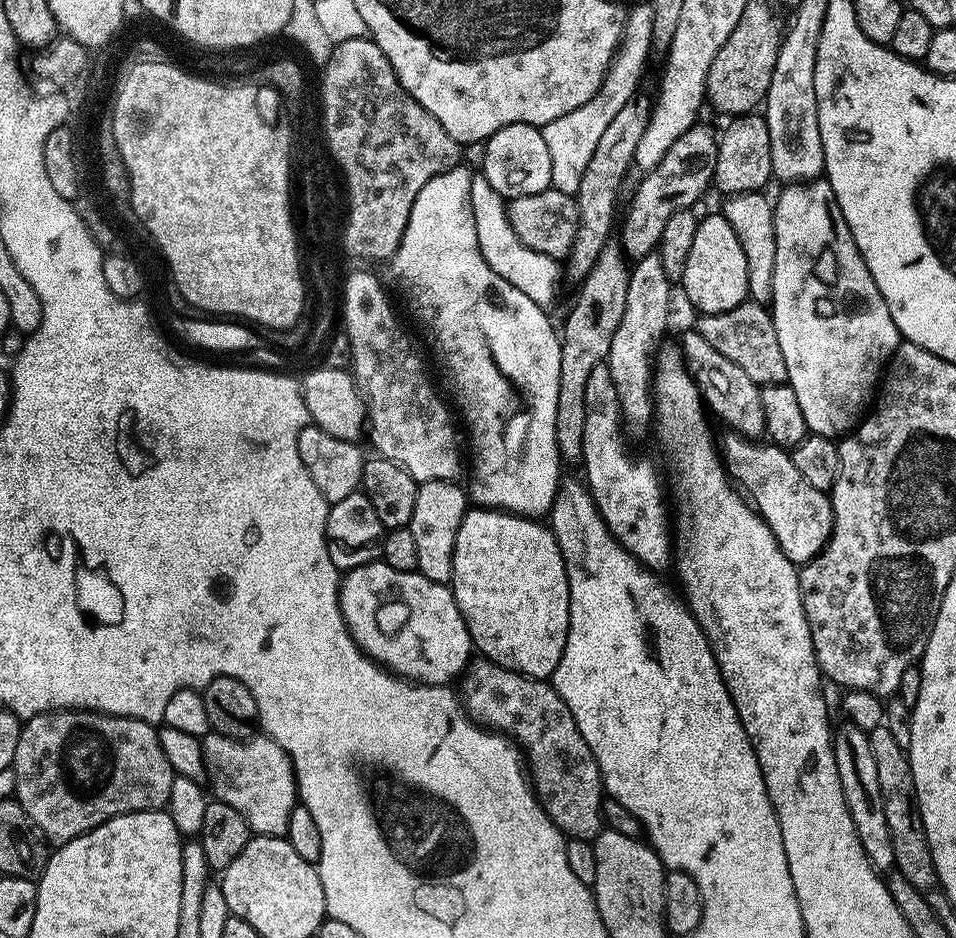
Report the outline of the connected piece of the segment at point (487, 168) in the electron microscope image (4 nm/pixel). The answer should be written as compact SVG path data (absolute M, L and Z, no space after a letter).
M515 124L498 130L483 145L482 179L498 196L511 198L538 194L552 187L552 163L543 131L534 124Z

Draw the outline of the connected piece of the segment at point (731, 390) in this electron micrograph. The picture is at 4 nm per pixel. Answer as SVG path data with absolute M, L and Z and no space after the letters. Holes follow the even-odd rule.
M688 330L682 343L684 363L688 365L688 372L695 378L700 387L700 395L707 407L724 424L729 424L731 431L738 436L760 438L765 435L766 418L762 414L761 385L749 378L739 366L734 366L730 358L718 354L702 334ZM713 408L713 409L712 409Z

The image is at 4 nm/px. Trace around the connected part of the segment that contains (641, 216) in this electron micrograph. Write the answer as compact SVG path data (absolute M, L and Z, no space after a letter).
M697 122L670 150L666 150L666 158L654 166L654 170L643 173L640 185L628 204L628 217L624 220L624 240L622 247L625 257L635 262L651 252L657 251L662 238L662 230L666 230L666 222L675 212L683 212L693 207L692 203L712 184L714 162L718 154L717 133L711 132L704 122Z

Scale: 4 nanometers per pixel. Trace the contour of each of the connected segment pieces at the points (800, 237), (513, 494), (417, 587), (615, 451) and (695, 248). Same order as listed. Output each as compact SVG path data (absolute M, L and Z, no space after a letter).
M817 178L781 189L772 210L776 253L770 311L774 330L778 330L782 358L786 358L786 383L794 390L798 406L802 406L809 433L840 438L851 433L869 411L882 373L902 343L902 337L894 318L890 318L886 298L882 298L854 242L850 226L846 226L846 218L842 218L828 179Z
M459 163L459 164L456 164L456 165L455 165L455 166L453 166L453 167L452 167L452 168L451 168L451 169L450 169L450 170L446 170L446 171L445 171L445 172L443 172L443 173L442 173L442 174L438 174L438 175L437 175L437 176L435 176L435 177L434 177L434 178L430 178L430 182L426 182L426 186L422 186L422 190L418 190L418 198L414 198L414 206L413 206L413 207L412 207L412 209L411 209L411 210L410 210L410 222L409 222L409 223L408 223L408 225L407 225L407 226L406 226L406 234L402 234L402 242L401 242L401 243L400 243L400 245L399 245L399 246L398 246L398 250L397 250L397 251L396 251L396 254L395 254L395 256L393 256L393 257L392 257L392 259L391 259L391 261L390 261L390 267L392 267L392 276L393 276L393 278L394 278L394 279L396 279L396 280L397 280L397 282L398 282L398 283L400 283L400 288L401 288L401 290L402 290L402 291L404 291L404 300L405 300L405 302L406 302L406 303L408 303L408 308L409 308L409 310L410 310L410 311L412 311L412 316L413 316L413 318L414 318L414 319L416 319L416 320L417 320L417 322L418 322L418 323L420 323L420 324L421 324L421 326L422 326L422 327L424 327L424 328L425 328L425 330L426 330L426 331L428 331L428 332L429 332L429 334L430 334L430 335L432 335L432 344L433 344L433 346L434 346L434 347L436 347L436 352L437 352L437 354L438 354L438 355L440 355L440 360L441 360L441 362L442 362L442 363L444 363L444 368L445 368L445 370L446 370L446 371L448 371L448 380L449 380L449 382L450 382L450 383L452 383L452 392L453 392L453 394L454 394L454 395L456 395L456 404L457 404L457 405L456 405L456 404L455 404L455 407L456 407L456 408L457 408L457 409L458 409L458 416L459 416L459 419L460 419L460 420L461 420L461 421L462 421L462 424L463 424L463 420L462 420L462 419L464 419L464 424L465 424L465 426L466 426L466 427L468 427L468 436L469 436L469 438L470 438L470 439L472 439L472 488L471 488L471 487L470 487L470 500L471 500L471 503L472 503L472 504L473 504L473 505L476 505L476 506L479 506L479 507L482 507L482 508L499 508L499 509L500 509L500 511L502 511L502 512L513 512L513 514L514 514L514 515L516 515L516 516L530 516L530 517L533 517L533 518L544 518L544 517L547 517L547 516L548 516L548 515L549 515L549 513L551 513L551 510L552 510L552 503L553 503L553 502L554 502L554 498L555 498L555 497L556 497L556 491L557 491L557 490L559 490L559 488L560 488L560 482L561 482L561 479L562 479L562 473L560 473L560 467L562 467L562 461L561 461L561 459L560 459L560 451L559 451L559 450L558 450L558 446L557 446L557 445L556 445L556 435L555 435L555 434L554 434L554 414L558 414L558 374L559 374L559 373L560 373L560 336L559 336L559 335L558 335L558 332L557 332L557 329L556 329L556 332L555 332L555 330L554 330L554 329L552 329L552 324L551 324L551 322L550 322L550 321L548 321L548 316L547 316L547 314L546 314L546 313L544 313L544 312L547 312L547 311L545 311L545 309L544 309L544 308L543 308L543 307L541 307L541 305L538 305L538 304L535 304L535 302L533 302L533 301L532 301L532 300L531 300L531 299L530 299L530 298L526 298L526 294L522 294L522 290L518 290L518 286L510 286L510 282L506 282L506 278L502 278L502 277L501 277L501 276L499 276L499 275L498 275L498 274L494 274L494 270L490 270L490 266L489 266L489 265L488 265L488 263L487 263L487 262L486 262L486 258L482 258L482 250L481 250L481 249L480 249L480 247L479 247L479 246L478 246L478 230L477 230L477 229L476 229L476 227L475 227L475 226L474 226L474 210L473 210L473 209L472 209L472 182L473 182L473 179L474 179L474 173L472 173L472 172L471 172L471 170L470 170L470 169L468 169L468 168L464 168L464 167L465 167L465 165L464 165L464 164L463 164L463 163Z
M383 562L345 571L340 582L340 609L356 645L405 680L448 686L473 659L474 645L451 587L430 582L417 571L394 570Z
M607 363L594 366L590 379L586 381L586 438L584 439L584 455L582 465L588 475L586 487L591 492L606 526L612 531L612 536L636 557L645 568L661 570L673 563L674 560L674 528L664 517L664 488L660 485L660 476L652 468L635 468L632 465L632 456L624 445L626 433L620 418L620 403L618 394L614 394L614 382L610 378Z
M723 214L708 216L697 223L694 230L694 243L690 245L690 258L686 258L686 270L682 281L688 300L697 309L697 313L718 314L726 310L734 310L743 300L749 299L746 282L746 254L742 254L742 242L738 242L738 234L730 230L730 222L726 222Z

